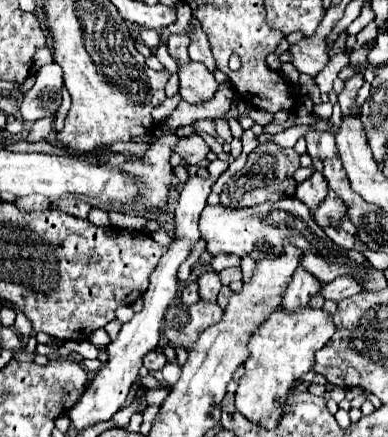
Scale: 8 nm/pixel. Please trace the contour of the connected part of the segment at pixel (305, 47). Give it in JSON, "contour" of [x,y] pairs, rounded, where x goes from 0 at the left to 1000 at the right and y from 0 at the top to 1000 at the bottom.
{"contour":[[[822,64],[812,87],[781,87],[776,96],[755,101],[750,114],[750,142],[755,151],[796,174],[817,174],[848,142],[848,124],[843,124],[843,105],[832,96],[832,87],[853,73],[853,64]]]}

